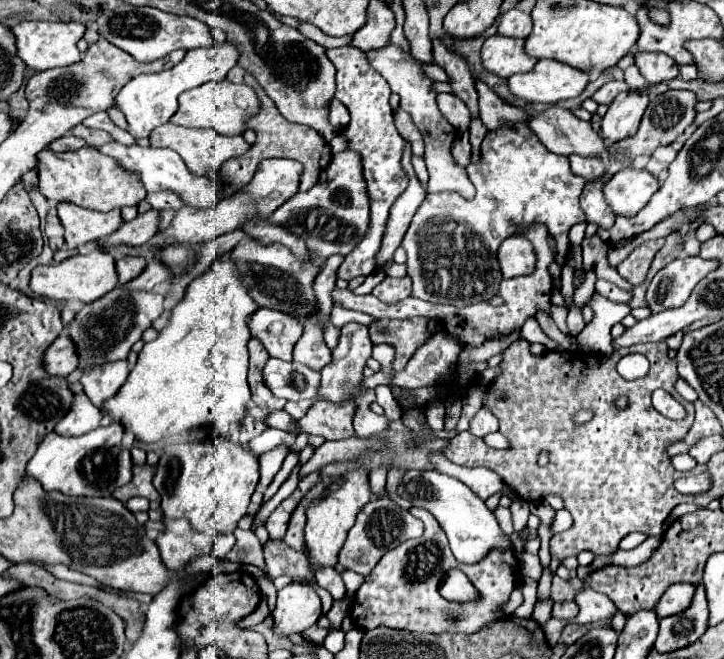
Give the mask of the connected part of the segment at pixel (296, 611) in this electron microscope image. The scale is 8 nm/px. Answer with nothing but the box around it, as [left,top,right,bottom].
[273,583,321,635]

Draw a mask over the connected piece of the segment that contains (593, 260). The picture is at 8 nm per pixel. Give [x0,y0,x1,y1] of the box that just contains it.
[581,235,627,289]

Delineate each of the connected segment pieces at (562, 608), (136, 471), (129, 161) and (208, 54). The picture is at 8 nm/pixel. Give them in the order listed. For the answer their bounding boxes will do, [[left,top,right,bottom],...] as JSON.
[[551,601,577,619],[113,465,159,503],[99,141,217,209],[117,41,239,137]]

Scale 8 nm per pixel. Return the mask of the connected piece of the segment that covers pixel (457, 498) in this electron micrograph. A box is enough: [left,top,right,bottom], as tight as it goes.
[397,469,540,565]

